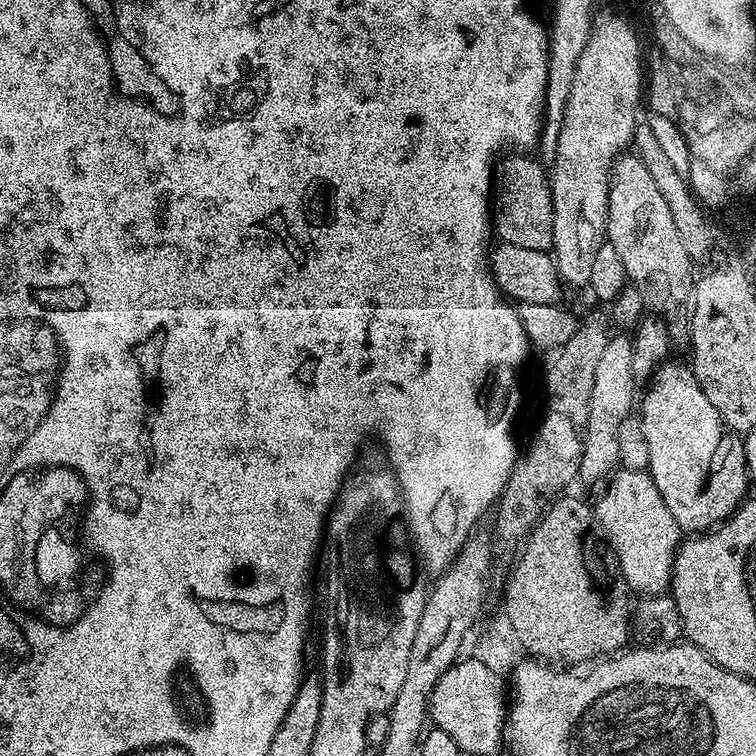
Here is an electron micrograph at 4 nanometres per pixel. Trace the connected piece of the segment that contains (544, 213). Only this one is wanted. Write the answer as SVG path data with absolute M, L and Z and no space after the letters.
M508 154L499 161L494 172L490 223L497 241L548 252L552 247L552 186L545 165L543 168L539 159L531 160L528 156L531 155Z

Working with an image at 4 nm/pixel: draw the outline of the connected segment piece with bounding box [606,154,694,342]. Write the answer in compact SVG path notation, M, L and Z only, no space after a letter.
M622 154L614 162L608 191L607 243L618 250L622 266L626 266L628 284L642 294L645 309L668 326L673 341L690 332L690 309L694 303L694 262L682 246L681 235L674 226L666 198L662 198L653 175L637 154Z

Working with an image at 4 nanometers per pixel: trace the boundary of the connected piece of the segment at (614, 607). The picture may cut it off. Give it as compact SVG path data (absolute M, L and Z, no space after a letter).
M572 494L561 496L536 523L522 551L524 553L504 588L503 615L514 622L520 647L529 657L541 662L573 660L580 664L583 660L595 661L605 654L619 653L627 645L624 643L629 643L630 589L620 575L616 558L612 555L589 505L587 508L582 501L575 500Z

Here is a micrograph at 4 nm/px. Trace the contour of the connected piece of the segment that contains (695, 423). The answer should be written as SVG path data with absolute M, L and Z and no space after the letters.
M665 362L657 368L647 385L644 405L638 408L649 446L646 471L654 486L658 486L666 510L674 514L674 522L685 533L703 534L724 523L749 495L744 442L724 425L710 398L702 394L691 367L672 363Z

